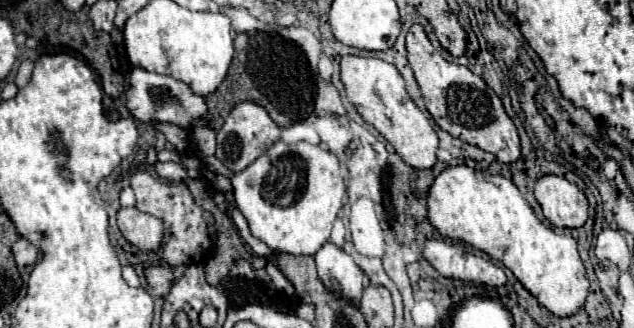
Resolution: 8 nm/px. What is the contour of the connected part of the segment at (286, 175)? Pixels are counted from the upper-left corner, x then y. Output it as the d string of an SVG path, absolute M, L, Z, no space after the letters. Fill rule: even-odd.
M277 140L253 164L233 176L235 204L247 218L251 234L269 248L287 254L313 256L331 236L333 222L345 204L341 162L323 146ZM267 156L273 170L267 170Z

